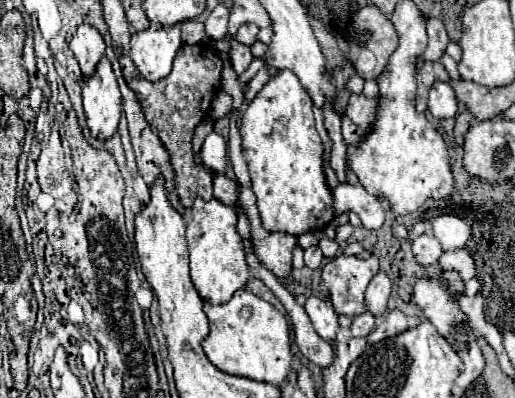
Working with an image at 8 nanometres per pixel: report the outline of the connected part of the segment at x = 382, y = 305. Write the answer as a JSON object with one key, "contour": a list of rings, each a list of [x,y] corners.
{"contour":[[[379,271],[369,287],[367,287],[367,293],[365,293],[365,299],[367,299],[367,311],[373,313],[375,317],[381,315],[385,309],[387,309],[387,299],[389,299],[389,293],[391,293],[391,281],[387,277],[385,271]]]}

